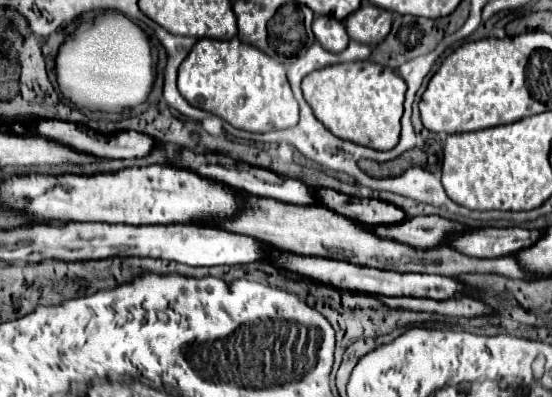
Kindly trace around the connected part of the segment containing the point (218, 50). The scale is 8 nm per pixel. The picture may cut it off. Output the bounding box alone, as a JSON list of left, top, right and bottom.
[177,37,299,133]

